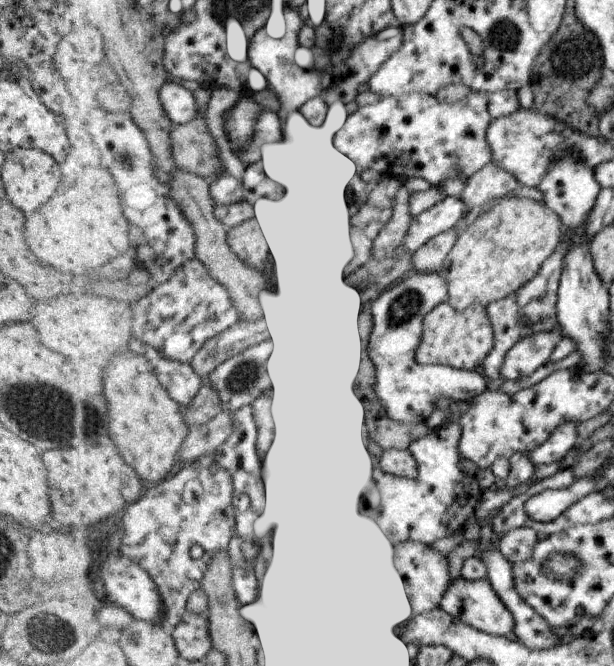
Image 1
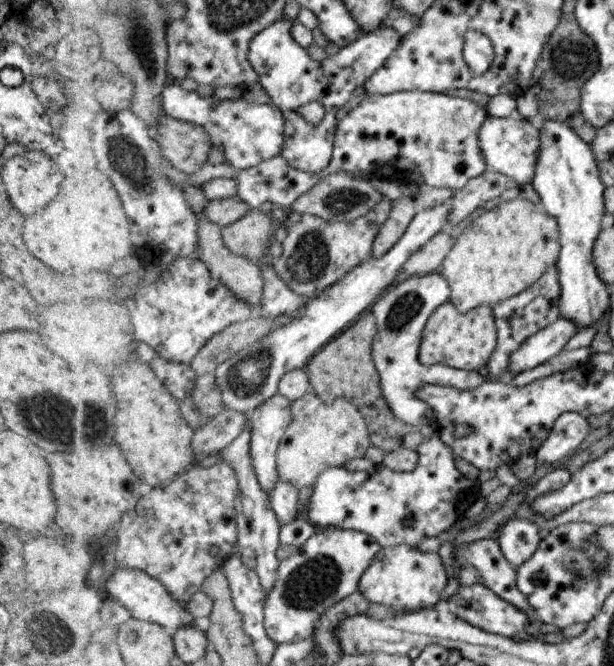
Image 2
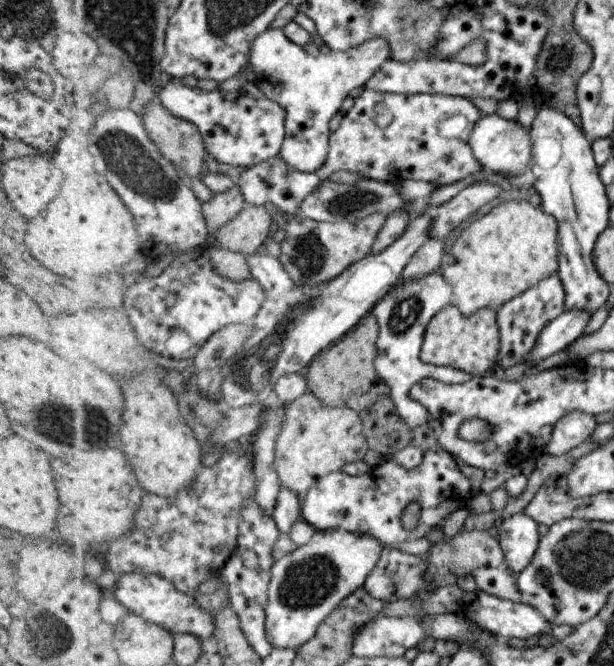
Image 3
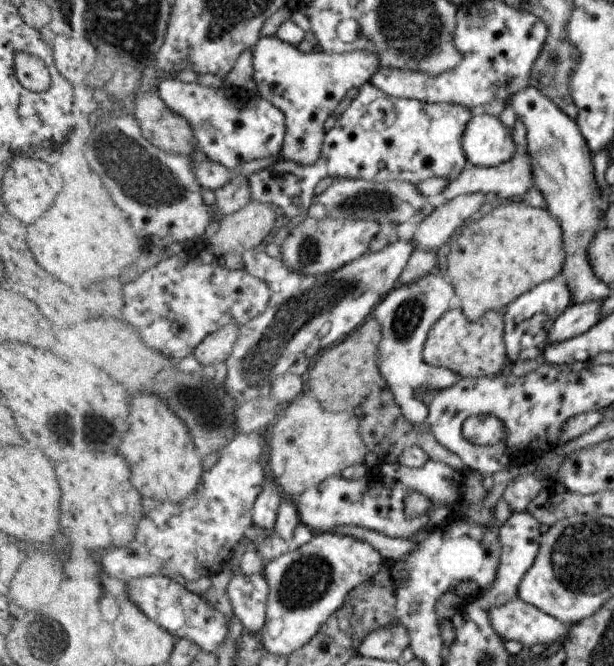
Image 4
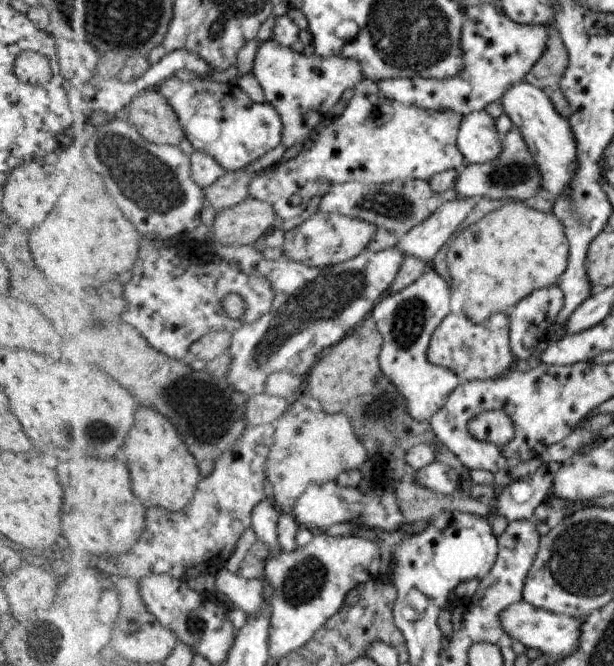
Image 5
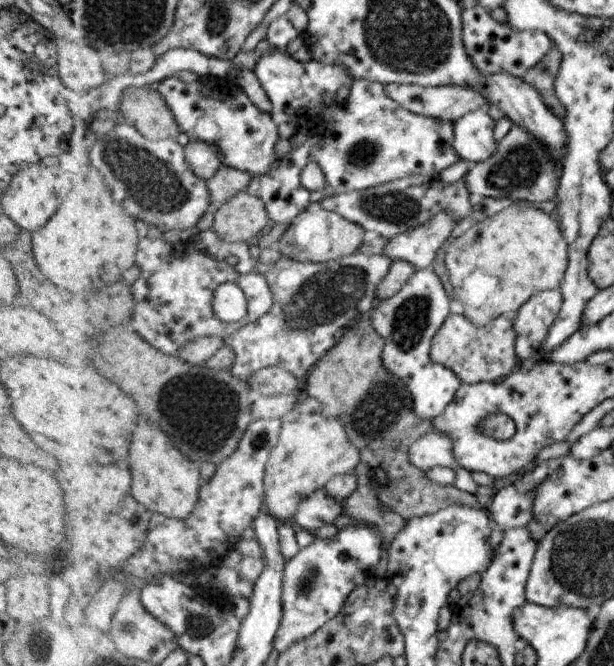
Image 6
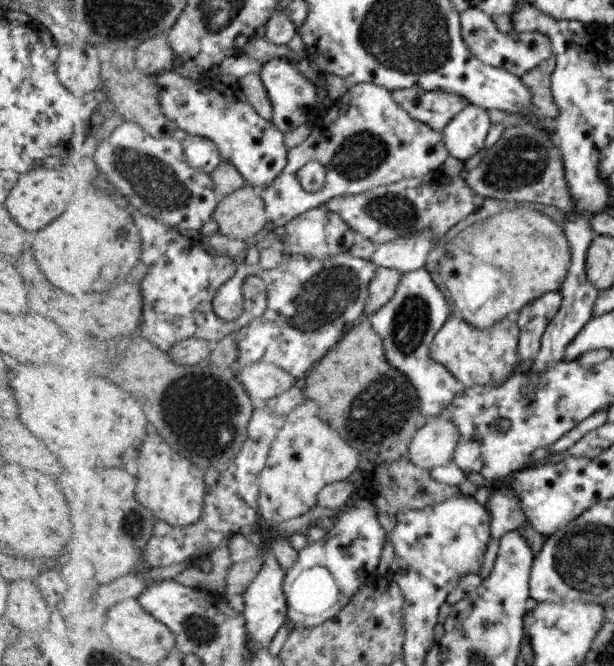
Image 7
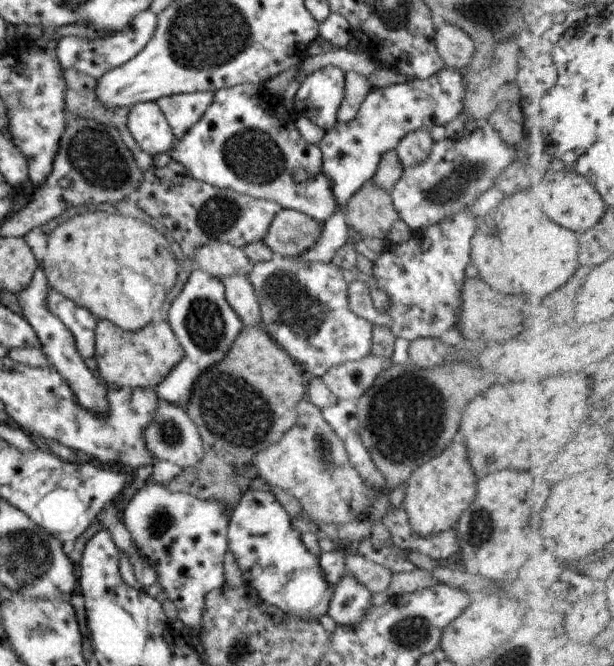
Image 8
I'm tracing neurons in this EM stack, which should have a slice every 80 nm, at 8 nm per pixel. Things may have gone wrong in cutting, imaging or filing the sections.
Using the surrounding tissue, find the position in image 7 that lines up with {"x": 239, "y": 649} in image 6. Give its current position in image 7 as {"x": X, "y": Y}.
{"x": 239, "y": 649}

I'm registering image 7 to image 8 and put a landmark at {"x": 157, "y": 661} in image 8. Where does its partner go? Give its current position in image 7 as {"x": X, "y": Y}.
{"x": 456, "y": 661}

